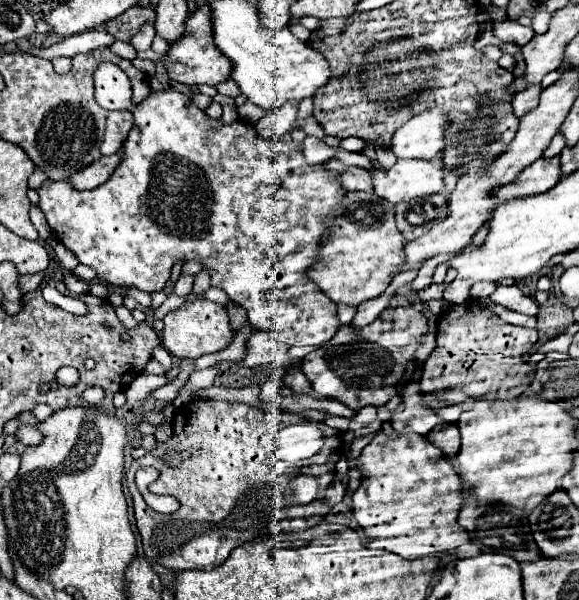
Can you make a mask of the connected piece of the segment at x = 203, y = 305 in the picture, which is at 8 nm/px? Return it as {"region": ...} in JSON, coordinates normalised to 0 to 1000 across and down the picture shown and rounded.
{"region":[[[337,498],[333,505],[320,505],[313,515],[295,518],[282,532],[282,575],[292,588],[302,595],[330,595],[340,598],[354,588],[375,588],[399,575],[402,568],[402,548],[396,542],[396,525],[385,508],[358,502],[358,498]]]}

